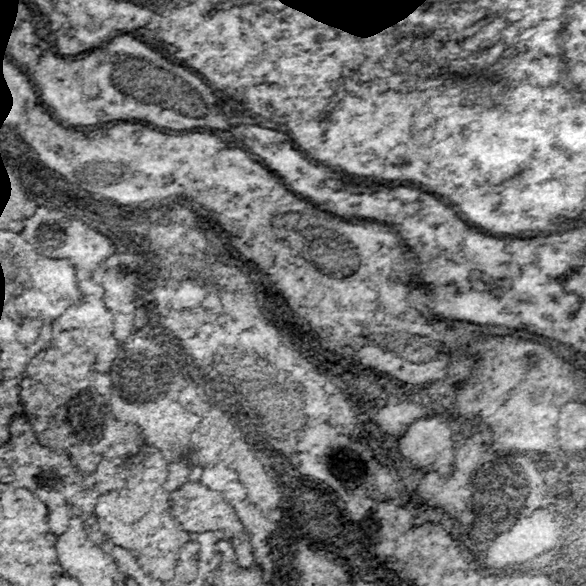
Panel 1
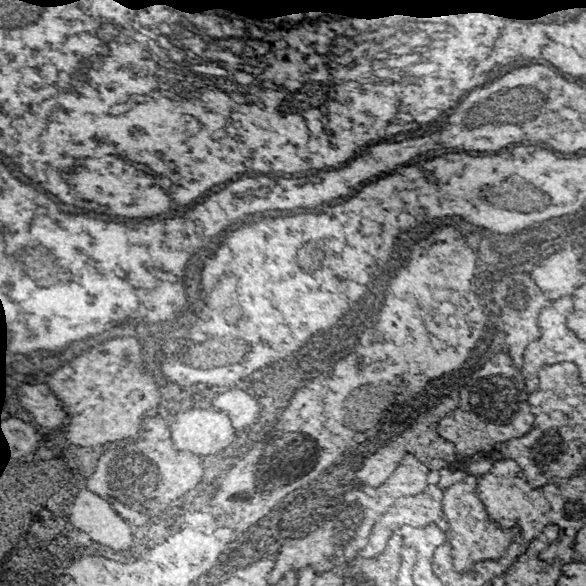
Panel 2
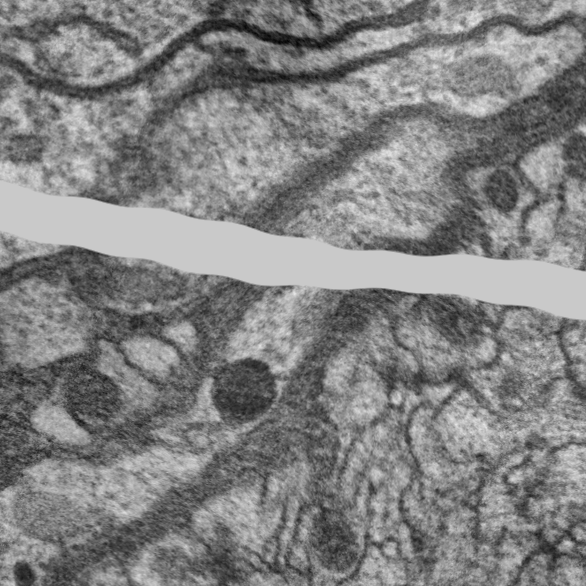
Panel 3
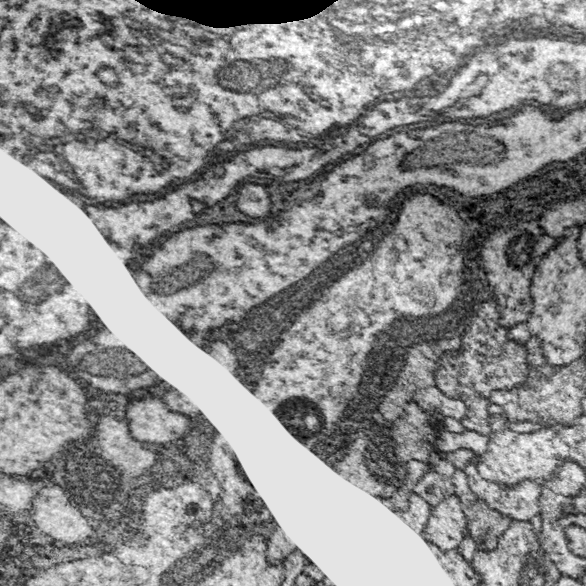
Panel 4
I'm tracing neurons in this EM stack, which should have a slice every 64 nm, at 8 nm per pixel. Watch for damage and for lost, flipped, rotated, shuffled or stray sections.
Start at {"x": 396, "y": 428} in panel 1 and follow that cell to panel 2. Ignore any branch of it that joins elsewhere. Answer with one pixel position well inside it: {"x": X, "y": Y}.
{"x": 243, "y": 412}

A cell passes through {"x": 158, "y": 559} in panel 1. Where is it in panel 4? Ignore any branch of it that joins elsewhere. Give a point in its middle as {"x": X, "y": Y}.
{"x": 519, "y": 504}

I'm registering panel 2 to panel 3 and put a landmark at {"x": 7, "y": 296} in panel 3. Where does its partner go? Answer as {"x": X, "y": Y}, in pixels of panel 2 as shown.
{"x": 59, "y": 376}

